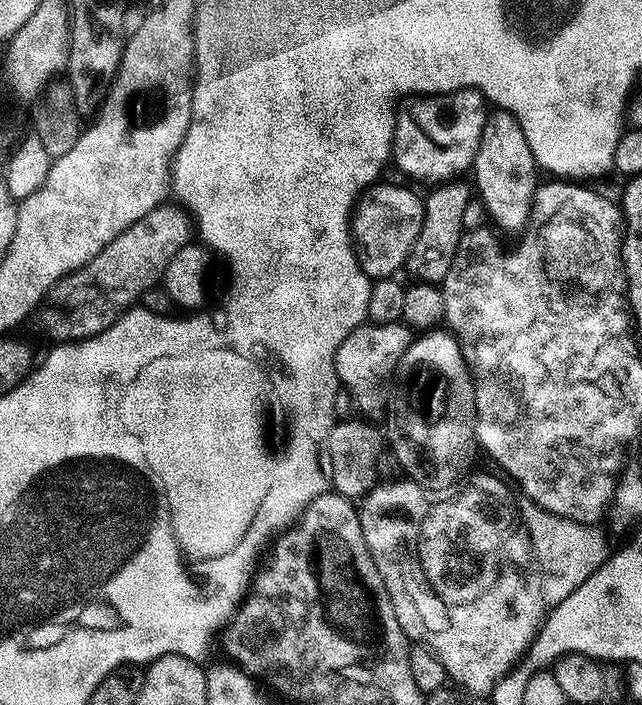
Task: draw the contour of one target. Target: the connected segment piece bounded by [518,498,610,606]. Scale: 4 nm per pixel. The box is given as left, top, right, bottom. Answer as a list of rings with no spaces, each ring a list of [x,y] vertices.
[[[527,498],[521,501],[518,504],[518,517],[532,541],[532,555],[537,569],[543,573],[544,603],[548,606],[561,604],[570,598],[570,594],[574,594],[574,590],[578,590],[578,586],[582,586],[582,582],[586,582],[586,578],[590,578],[590,574],[594,574],[594,570],[598,570],[598,566],[608,560],[608,536],[603,532],[603,527],[579,524],[570,518],[555,516]]]

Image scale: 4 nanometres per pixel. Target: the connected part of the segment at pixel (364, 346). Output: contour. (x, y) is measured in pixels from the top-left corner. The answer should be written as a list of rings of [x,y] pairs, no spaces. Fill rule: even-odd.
[[[365,322],[359,324],[353,332],[346,334],[346,342],[338,346],[336,351],[336,376],[340,379],[341,385],[351,394],[352,403],[358,409],[359,415],[364,418],[383,417],[390,408],[390,388],[388,383],[393,383],[397,375],[400,359],[406,354],[406,350],[412,345],[414,339],[413,329],[401,322],[398,324],[374,324]]]

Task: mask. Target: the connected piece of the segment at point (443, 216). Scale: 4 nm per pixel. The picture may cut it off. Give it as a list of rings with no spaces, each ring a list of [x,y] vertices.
[[[441,182],[431,189],[429,196],[423,197],[424,217],[422,230],[418,230],[418,238],[408,255],[406,272],[412,275],[413,281],[422,284],[443,285],[446,274],[456,257],[460,239],[466,235],[462,222],[462,210],[466,210],[466,202],[474,199],[474,192],[461,182]]]

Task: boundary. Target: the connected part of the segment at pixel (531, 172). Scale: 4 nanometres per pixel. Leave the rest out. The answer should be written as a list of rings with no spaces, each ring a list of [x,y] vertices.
[[[489,111],[482,126],[482,138],[478,142],[470,176],[476,179],[475,195],[484,204],[493,225],[496,223],[500,228],[517,230],[527,225],[538,187],[536,172],[538,165],[530,150],[530,142],[526,142],[526,134],[522,134],[522,126],[518,126],[518,118],[509,112]]]

